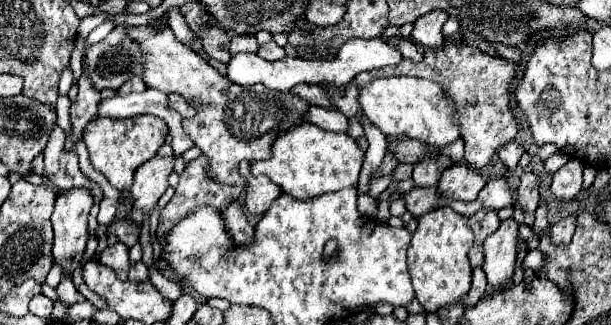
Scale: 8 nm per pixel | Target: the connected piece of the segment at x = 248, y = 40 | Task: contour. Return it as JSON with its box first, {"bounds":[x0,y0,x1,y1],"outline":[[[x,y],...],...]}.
{"bounds":[230,35,258,53],"outline":[[[236,35],[230,41],[230,53],[240,53],[240,51],[252,53],[256,49],[258,49],[258,43],[256,43],[254,35]]]}

